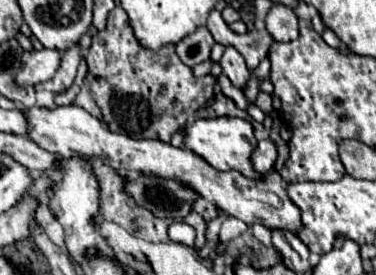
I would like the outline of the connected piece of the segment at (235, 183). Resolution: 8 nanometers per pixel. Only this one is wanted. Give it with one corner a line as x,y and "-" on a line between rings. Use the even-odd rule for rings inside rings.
69,105
69,107
55,107
55,109
27,109
27,123
29,123
29,139
33,139
43,149
57,153
65,159
79,157
87,163
103,161
105,165
111,165
113,169
125,169
125,171
139,171
145,175
157,175
157,177
173,177
181,181
183,185
195,189
203,199
213,201
219,209
223,209
227,215
233,215
247,225
261,223
267,229
283,229
291,233
301,231
301,209
289,201
289,195
285,191
285,183
279,172
289,156
289,148
280,136
282,122
275,118
271,127
270,139
275,142
278,157
274,164
276,171
267,173
261,179
249,179
241,177
237,171
221,173
217,169
209,169
201,157
195,153
189,153
189,149
177,149
163,141
151,141
151,139
131,139
127,135
119,135
109,131
97,117
89,115
85,109

